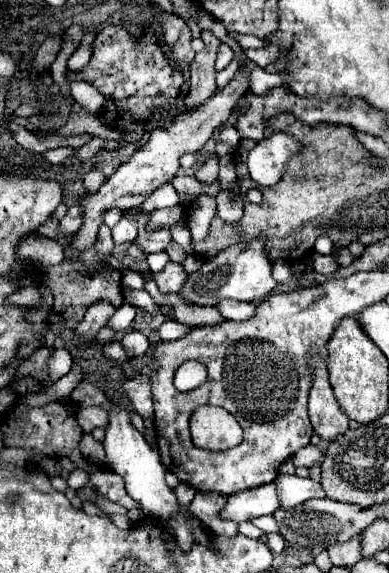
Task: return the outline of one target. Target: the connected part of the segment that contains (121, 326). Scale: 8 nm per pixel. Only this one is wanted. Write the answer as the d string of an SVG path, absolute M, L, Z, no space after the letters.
M124 304L120 306L112 318L108 320L108 328L112 328L114 332L127 332L130 330L132 322L136 315L136 307L130 306L130 304Z

